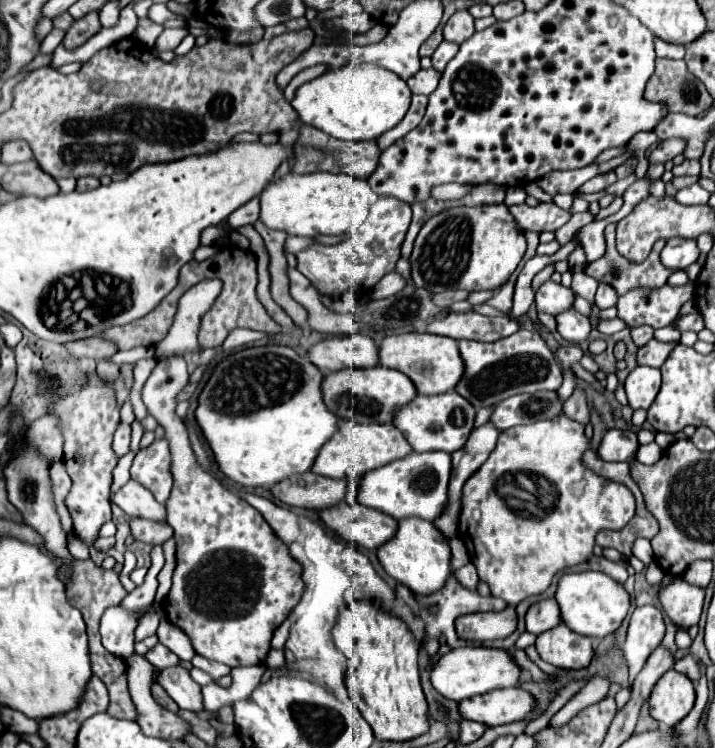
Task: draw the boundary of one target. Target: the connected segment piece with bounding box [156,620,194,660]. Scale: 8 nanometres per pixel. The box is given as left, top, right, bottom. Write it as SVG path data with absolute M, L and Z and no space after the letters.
M160 620L156 636L158 636L158 642L170 648L180 660L190 660L194 656L194 648L188 636L182 630L178 630L174 624L170 624L168 620Z

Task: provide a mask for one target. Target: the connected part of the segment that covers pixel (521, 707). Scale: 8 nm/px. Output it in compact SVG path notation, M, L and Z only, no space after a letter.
M502 688L462 700L458 704L464 720L482 722L486 726L498 726L522 720L534 708L534 698L522 688Z

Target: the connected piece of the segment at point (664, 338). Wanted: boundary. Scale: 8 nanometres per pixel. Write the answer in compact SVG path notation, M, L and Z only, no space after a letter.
M674 324L666 326L666 328L660 328L654 332L654 338L658 338L660 342L679 342L681 333L678 332L678 328L674 328Z

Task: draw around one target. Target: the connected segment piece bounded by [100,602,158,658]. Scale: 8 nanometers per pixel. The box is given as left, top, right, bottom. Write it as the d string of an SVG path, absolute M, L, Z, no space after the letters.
M158 602L142 608L142 612L126 612L126 608L122 606L108 608L100 620L102 646L120 658L132 656L134 654L134 630L146 614L154 612L156 604Z

